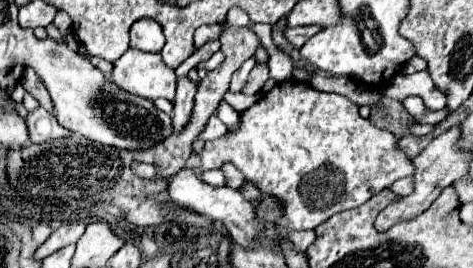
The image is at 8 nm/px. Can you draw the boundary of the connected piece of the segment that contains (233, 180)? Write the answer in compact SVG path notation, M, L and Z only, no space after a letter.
M233 165L229 167L223 167L223 173L227 175L227 186L233 187L233 189L240 190L245 183L244 175L241 175L240 171L237 171Z

